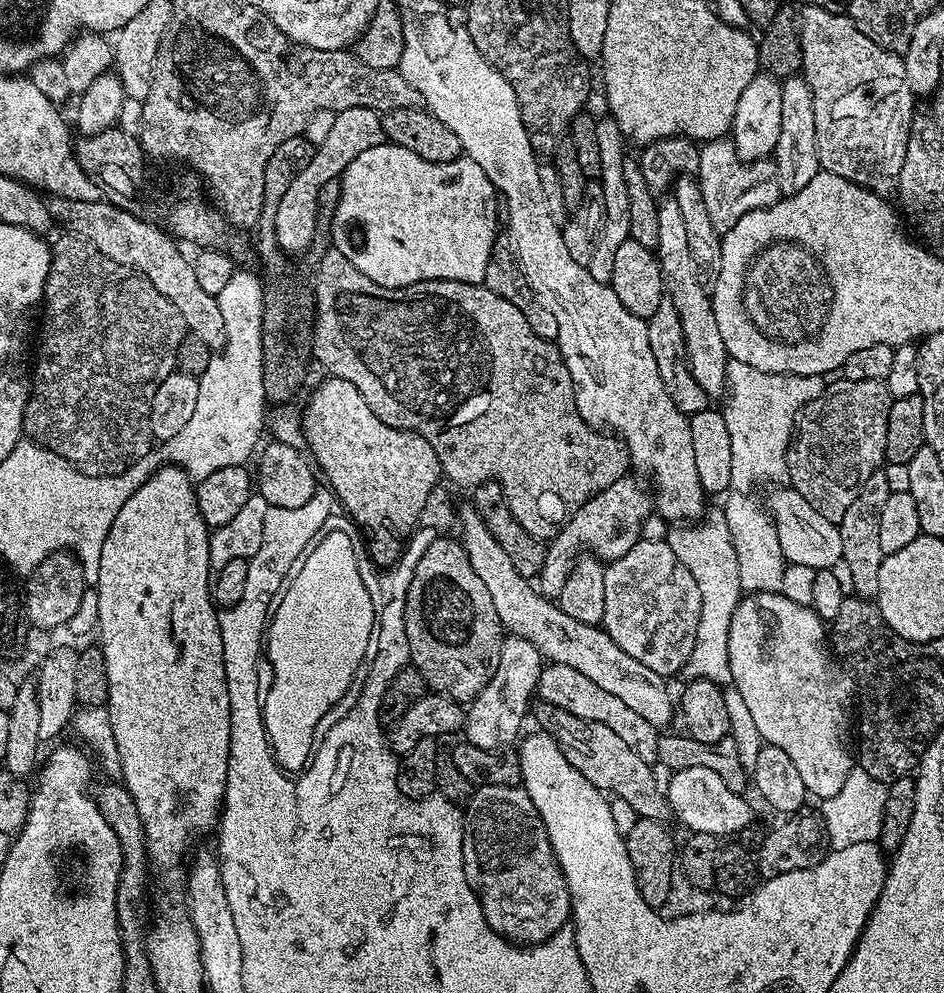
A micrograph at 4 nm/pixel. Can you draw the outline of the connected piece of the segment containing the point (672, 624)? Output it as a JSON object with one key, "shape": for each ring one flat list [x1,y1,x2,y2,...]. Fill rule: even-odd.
{"shape":[[641,538,604,571,604,631,630,657,650,668,658,678,677,674,687,664,696,645,701,612,701,592,690,570,682,565,665,539]]}

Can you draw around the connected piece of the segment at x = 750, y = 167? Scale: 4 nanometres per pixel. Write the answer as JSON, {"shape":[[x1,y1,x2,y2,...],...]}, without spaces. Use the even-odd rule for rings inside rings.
{"shape":[[721,138,719,140,705,140,699,145,700,157,694,176,700,181,702,190,702,202,706,206,706,214,710,214,710,222,716,227,717,233,723,234,733,228,746,214,750,214,759,208,768,208,781,199,780,187,776,174,775,163,771,159,766,160,740,160,736,148,731,139]]}

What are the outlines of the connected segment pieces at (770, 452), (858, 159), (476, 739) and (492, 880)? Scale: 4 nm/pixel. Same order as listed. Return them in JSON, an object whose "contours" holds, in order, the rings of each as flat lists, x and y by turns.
{"contours":[[[729,359,724,374,726,399,722,405,726,431,730,433,732,488,752,488,767,480,783,481,788,474,788,445,800,408,823,394,823,376,791,376,754,370,746,362]],[[801,7,798,12,798,33,800,50,802,52,800,67,804,81,807,82,810,94,812,95,814,130,816,131,816,153,818,154,818,162,821,169,830,174,838,174,855,184,861,184,863,188,868,188,874,194,885,198,891,197,896,191,896,183,900,177,902,162,906,158,906,146,910,138,910,130,914,127,914,120,912,120,912,103,914,103,914,97,910,90,910,82,906,78,906,66,903,59,897,53,888,52,882,46,870,42,870,38,866,38,866,34,862,34,862,30,858,30,858,26,854,26,854,22,847,14,827,12,821,8]],[[505,635,502,658,498,658,494,678,490,678,487,686,467,705,463,739,474,746,482,746,482,750,498,750,515,745,525,731,524,719,530,716,530,705,540,683,541,667,542,657,534,645,521,636]],[[482,784,473,791,463,813,462,858,466,870,466,882,470,882,482,906,482,914,486,922,499,936,504,936,513,944,543,946,546,941,551,940,552,935,558,929,569,923,572,903,564,875,558,866,554,850,550,846,546,826,530,794,522,786,515,784,510,786]]]}

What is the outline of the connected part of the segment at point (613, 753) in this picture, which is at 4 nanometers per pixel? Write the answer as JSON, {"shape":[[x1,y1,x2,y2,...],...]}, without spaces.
{"shape":[[543,702,535,705,534,720,535,716,540,723,537,725,557,740,568,761,580,770,586,782,617,800,625,800,635,810,637,817,663,821,664,815,669,815,665,793,661,785,660,788,656,785,656,776,652,773,653,765,630,750,630,746,626,746,626,742,622,742,622,738,618,738,610,726,597,720,583,720,566,710,555,708,553,704]]}

